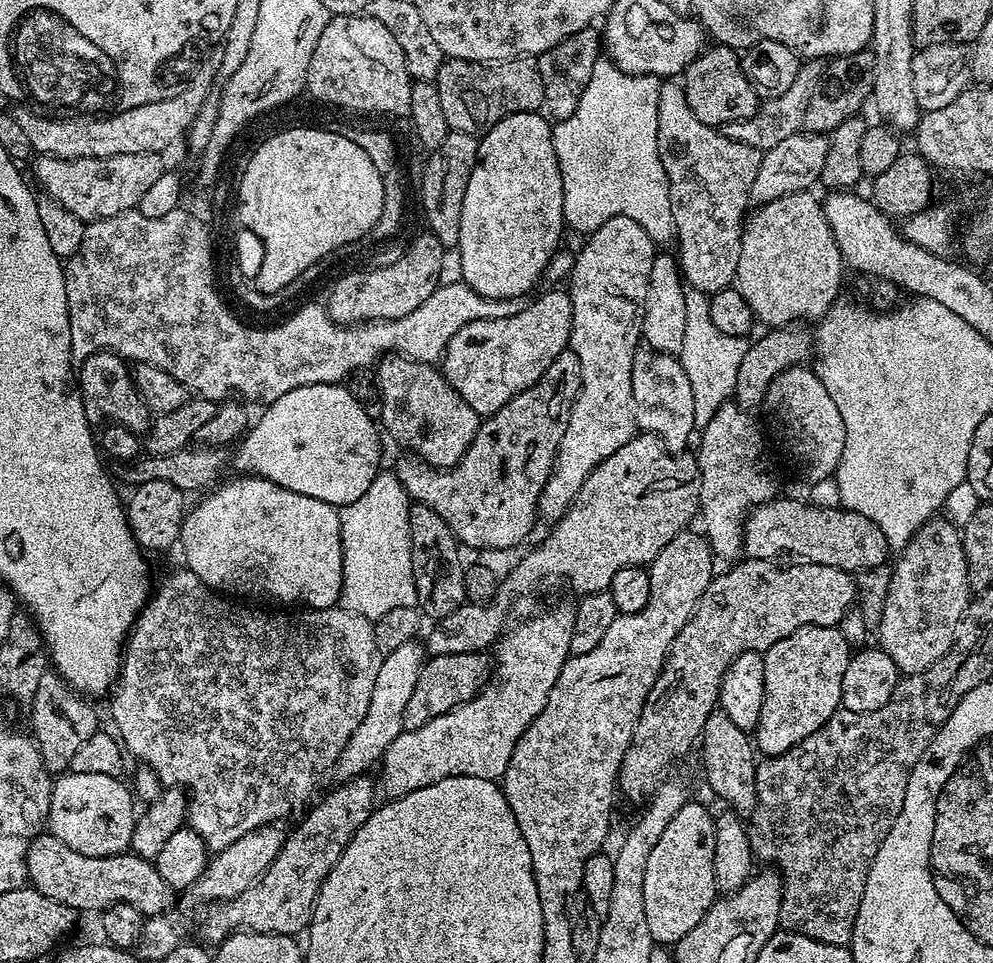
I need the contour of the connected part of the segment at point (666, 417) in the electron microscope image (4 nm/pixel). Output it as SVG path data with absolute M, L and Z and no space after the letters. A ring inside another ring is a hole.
M647 346L637 348L632 367L632 393L636 403L637 429L662 438L662 442L671 452L685 451L689 447L688 439L692 432L694 436L697 427L694 422L694 390L690 390L690 378L686 376L686 370L680 365L679 359L670 352L657 352Z

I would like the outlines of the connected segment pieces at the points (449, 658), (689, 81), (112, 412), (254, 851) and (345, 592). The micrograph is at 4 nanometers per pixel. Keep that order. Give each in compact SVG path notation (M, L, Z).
M484 652L470 654L442 654L425 659L424 668L418 676L418 686L410 694L404 715L405 729L421 728L426 722L447 712L453 712L459 704L471 700L490 679L490 660Z
M713 43L705 47L699 56L690 62L682 73L682 99L688 103L688 111L693 121L723 126L739 120L750 120L759 110L762 100L754 86L746 78L742 56L735 48Z
M95 352L78 368L78 391L83 400L83 410L88 423L126 425L137 434L147 433L151 427L152 411L149 409L134 383L133 373L127 363L113 352Z
M283 827L255 828L250 830L250 834L244 834L242 838L238 838L238 842L230 842L230 846L219 849L209 859L204 867L204 873L183 893L185 906L192 908L195 904L207 905L209 902L233 900L238 898L238 894L242 894L242 890L250 890L250 886L254 886L254 882L258 882L258 878L266 874L266 870L282 850L286 832L285 829L280 828Z
M384 470L380 475L370 482L370 490L362 494L356 502L350 502L339 509L340 529L342 530L342 590L340 591L339 607L350 610L354 614L362 614L370 621L375 622L382 618L382 614L387 614L390 610L395 610L398 606L417 607L416 587L414 586L414 574L412 573L412 559L410 558L410 497L408 491L402 486L402 482L396 477L395 471Z

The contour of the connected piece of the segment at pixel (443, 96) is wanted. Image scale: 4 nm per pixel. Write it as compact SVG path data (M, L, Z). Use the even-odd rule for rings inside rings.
M521 58L494 64L445 59L435 81L449 129L479 137L510 114L540 112L545 107L542 74L535 59Z

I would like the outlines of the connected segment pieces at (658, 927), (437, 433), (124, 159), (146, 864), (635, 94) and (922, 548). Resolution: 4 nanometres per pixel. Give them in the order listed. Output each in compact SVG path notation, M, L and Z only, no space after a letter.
M689 802L666 822L666 830L662 830L662 838L658 838L650 859L646 861L646 879L642 885L642 902L646 902L646 926L650 926L650 934L657 945L674 946L710 910L710 906L718 899L716 883L714 882L714 830L716 822L713 813L708 813L700 804Z
M393 354L379 361L374 371L374 383L382 406L378 420L383 431L388 431L404 450L419 456L431 468L454 467L480 429L482 418L472 409L470 402L450 386L439 367L430 364Z
M158 152L73 160L37 155L34 165L36 164L36 180L44 187L43 191L66 206L70 214L82 221L91 222L133 211L139 205L142 194L146 194L146 189L166 171L164 158Z
M35 836L28 853L24 855L31 887L37 888L46 898L75 908L77 913L99 914L115 904L134 906L145 918L169 911L173 907L174 889L158 874L155 863L135 854L119 856L87 856L70 850L57 836Z
M602 58L594 62L594 74L590 83L582 90L578 110L570 118L559 121L553 127L554 154L562 174L562 210L564 223L576 232L590 234L615 216L634 218L653 244L663 246L674 236L672 226L672 203L670 186L662 158L658 154L658 98L661 81L655 76L626 74L611 60Z
M946 518L926 521L899 553L900 561L892 576L887 577L888 593L878 644L894 658L894 666L898 666L901 674L921 672L934 666L954 642L960 620L970 603L966 554L960 533L961 529Z

